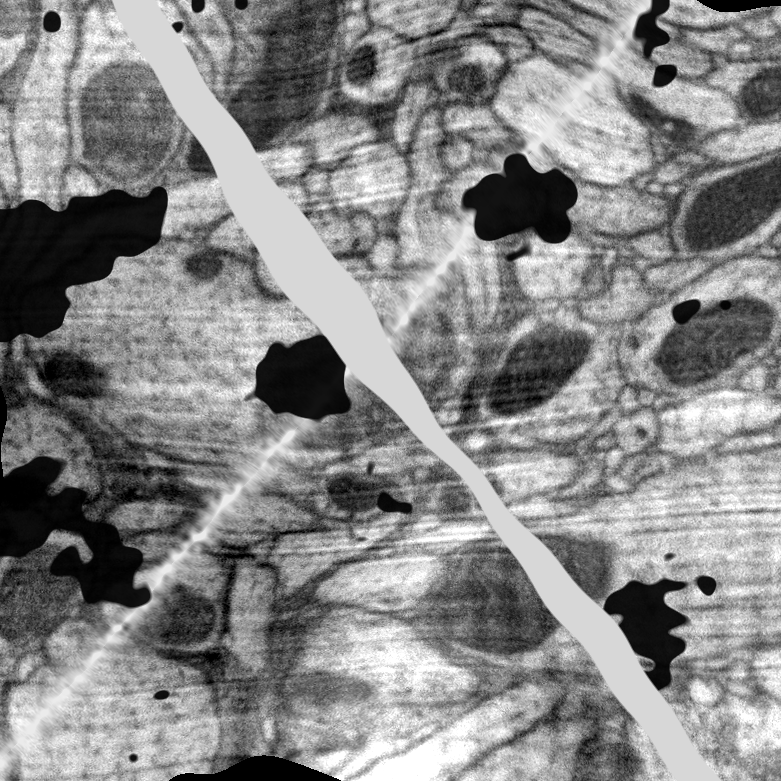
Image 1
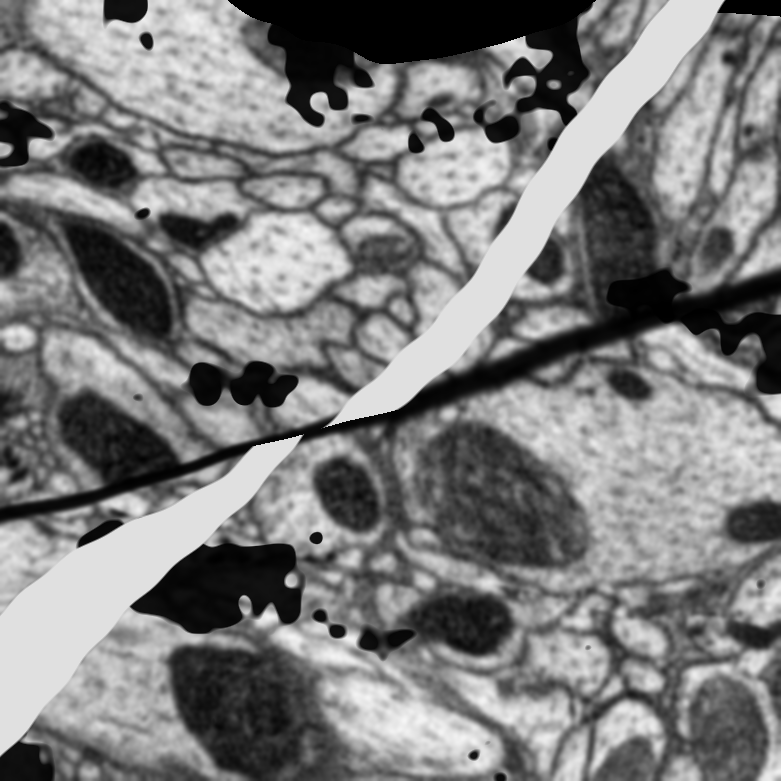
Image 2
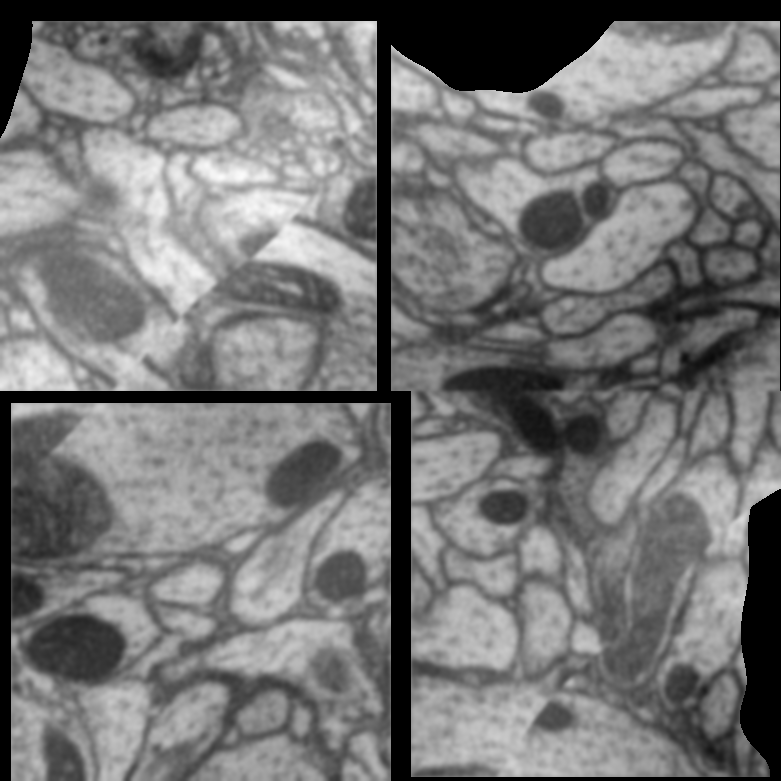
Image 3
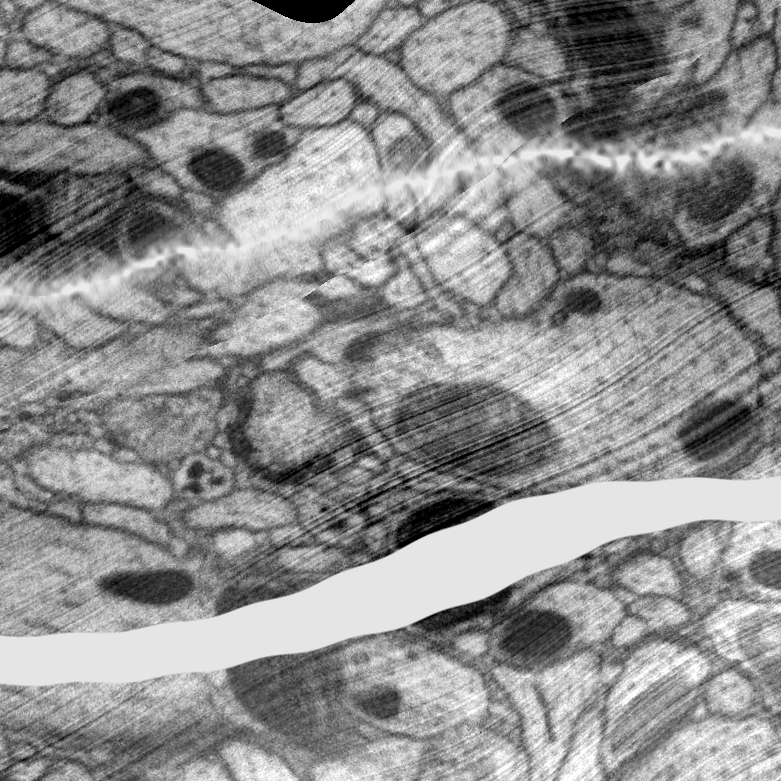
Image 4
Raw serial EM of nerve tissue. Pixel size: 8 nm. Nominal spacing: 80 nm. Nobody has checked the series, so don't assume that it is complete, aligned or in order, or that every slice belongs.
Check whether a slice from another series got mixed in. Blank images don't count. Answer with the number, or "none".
none

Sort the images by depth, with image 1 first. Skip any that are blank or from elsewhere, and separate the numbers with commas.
1, 2, 4, 3

